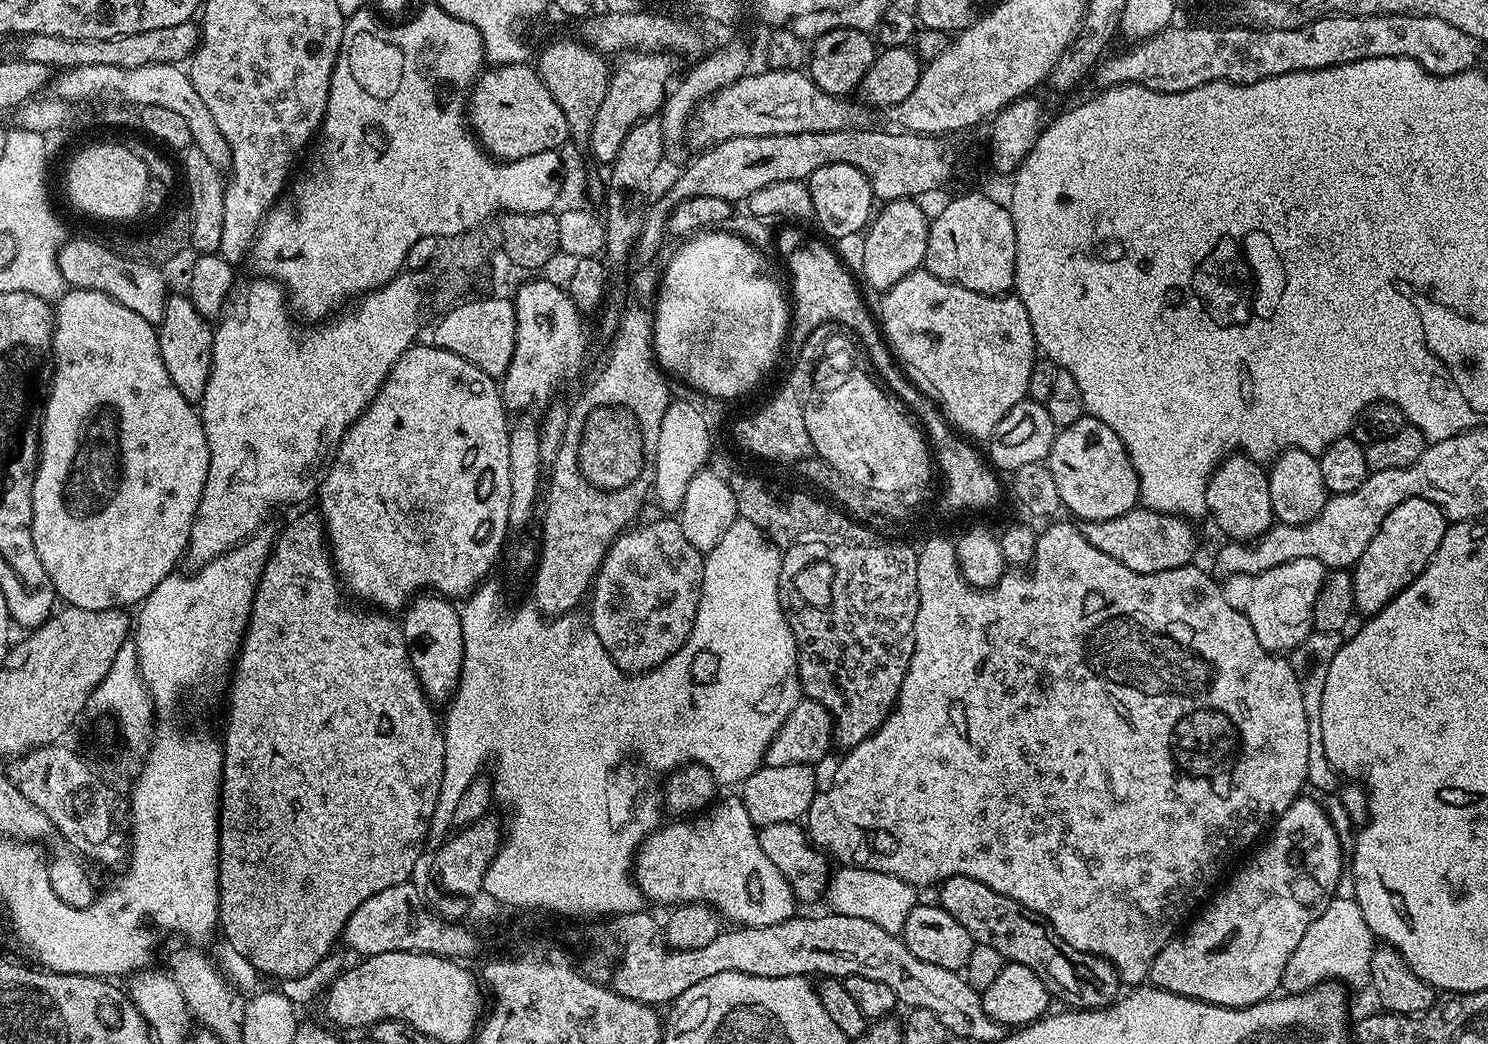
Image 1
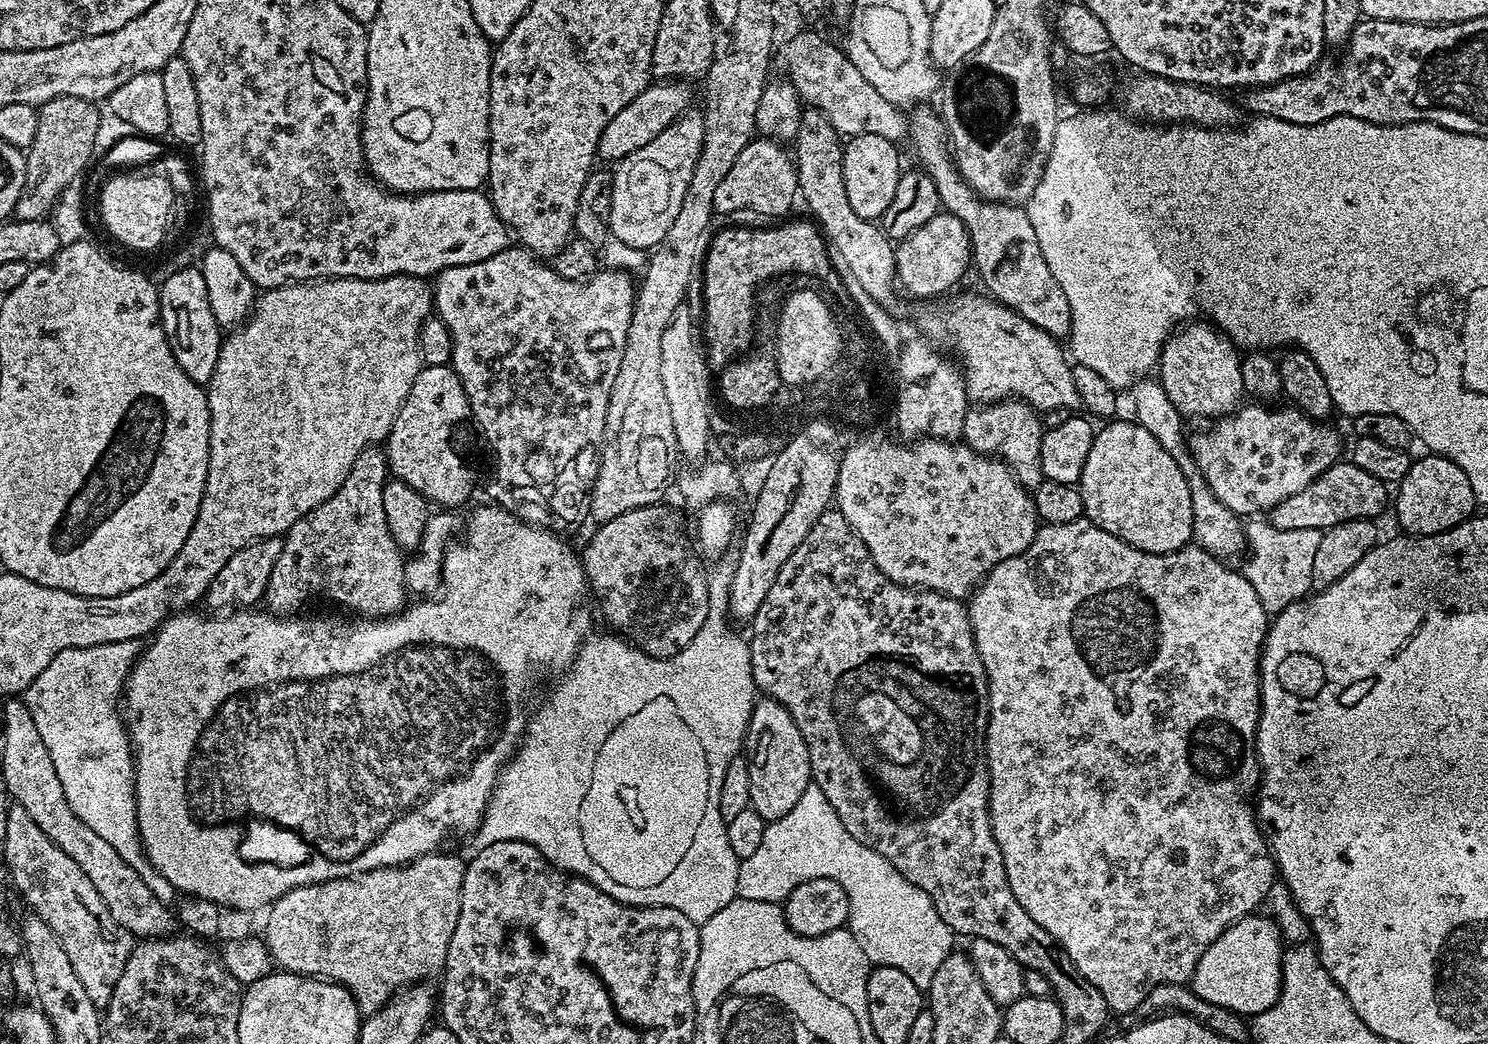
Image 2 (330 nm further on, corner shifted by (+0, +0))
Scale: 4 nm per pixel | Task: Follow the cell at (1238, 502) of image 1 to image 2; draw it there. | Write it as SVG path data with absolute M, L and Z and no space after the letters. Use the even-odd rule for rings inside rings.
M1188 322L1179 330L1173 331L1169 336L1164 348L1160 351L1160 362L1158 365L1158 379L1170 402L1180 412L1181 417L1193 416L1196 420L1215 421L1222 416L1231 416L1237 408L1241 407L1242 399L1245 395L1244 379L1240 369L1241 353L1235 344L1215 326L1203 328L1200 322Z

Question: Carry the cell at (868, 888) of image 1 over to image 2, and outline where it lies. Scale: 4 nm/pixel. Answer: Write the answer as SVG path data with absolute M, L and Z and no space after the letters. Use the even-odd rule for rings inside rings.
M816 783L808 785L808 789L802 793L802 798L786 814L786 818L778 818L765 823L762 834L762 846L758 851L750 854L750 858L741 860L738 870L737 897L741 900L761 900L771 904L780 904L788 899L790 893L796 889L796 885L813 880L814 878L830 878L846 890L848 899L848 923L852 936L862 946L862 954L866 954L869 965L894 966L894 970L902 970L902 974L910 977L910 982L922 990L927 990L938 966L946 962L946 958L954 950L954 933L952 929L942 922L934 902L930 902L928 895L918 886L910 883L882 854L870 850L846 826L842 826L842 818L834 814L834 806L830 806L826 794Z

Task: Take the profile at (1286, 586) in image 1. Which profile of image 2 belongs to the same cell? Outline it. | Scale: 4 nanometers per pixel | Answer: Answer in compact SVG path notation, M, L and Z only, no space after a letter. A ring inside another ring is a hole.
M1145 378L1139 381L1131 389L1130 395L1132 395L1132 404L1136 407L1136 413L1134 413L1136 423L1141 424L1146 430L1150 430L1150 434L1154 434L1154 438L1158 438L1162 442L1162 446L1170 454L1170 458L1174 458L1174 462L1178 462L1178 470L1182 470L1182 474L1188 480L1190 502L1192 503L1192 540L1215 556L1217 560L1223 562L1230 561L1231 556L1238 555L1240 551L1243 553L1246 548L1245 525L1242 523L1241 517L1231 512L1226 506L1222 506L1222 502L1218 502L1218 498L1214 498L1206 478L1202 478L1192 457L1186 436L1184 440L1184 432L1180 429L1180 423L1182 423L1180 412L1174 406L1174 402L1170 402L1159 379Z

